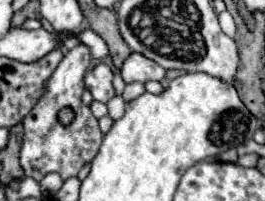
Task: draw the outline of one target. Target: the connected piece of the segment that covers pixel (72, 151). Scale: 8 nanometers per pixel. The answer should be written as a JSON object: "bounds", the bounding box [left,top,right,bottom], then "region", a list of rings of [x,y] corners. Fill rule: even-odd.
{"bounds":[20,44,102,182],"region":[[[78,44],[72,48],[64,60],[58,64],[50,80],[46,82],[46,88],[42,96],[38,98],[38,104],[32,108],[32,112],[24,118],[24,138],[20,148],[20,166],[26,176],[34,178],[36,182],[42,180],[42,176],[56,172],[64,180],[70,176],[76,176],[84,164],[90,164],[94,156],[98,154],[98,148],[102,144],[102,132],[98,128],[98,120],[90,112],[86,104],[82,104],[82,92],[84,92],[84,74],[90,66],[92,58],[86,46]],[[70,106],[76,114],[74,122],[70,126],[62,126],[56,118],[58,110]]]}

